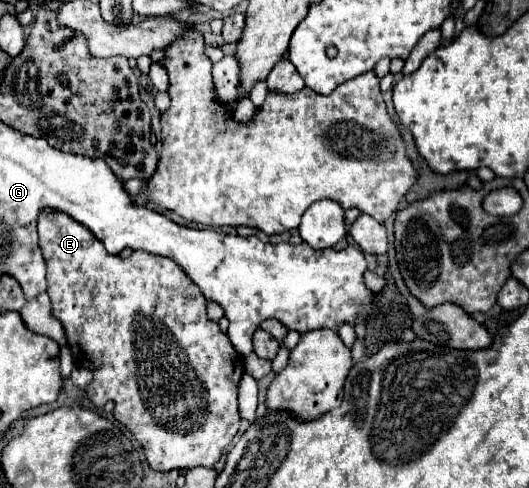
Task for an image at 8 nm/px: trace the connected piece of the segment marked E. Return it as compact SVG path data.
M43 212L39 216L39 244L47 262L47 294L51 296L51 304L53 304L53 316L61 320L65 334L67 334L67 342L69 348L73 352L73 360L75 366L85 366L93 372L93 380L89 382L89 386L85 388L89 400L97 406L103 408L107 402L115 402L113 408L113 416L117 422L121 422L133 436L135 440L143 446L145 458L149 462L149 466L153 470L165 472L165 470L191 470L197 466L205 466L205 468L213 468L217 464L217 460L221 458L223 450L231 444L231 440L235 438L237 430L239 430L239 412L237 412L237 386L239 380L243 376L243 356L237 354L237 350L233 348L233 344L229 342L227 334L223 334L219 330L219 324L207 318L205 312L205 296L201 294L201 290L197 290L197 286L183 274L183 270L169 258L163 256L155 256L149 252L133 252L131 258L123 260L119 256L111 256L107 254L105 246L101 246L101 242L97 238L93 238L93 234L79 222L75 222L73 218L61 214L61 212Z

